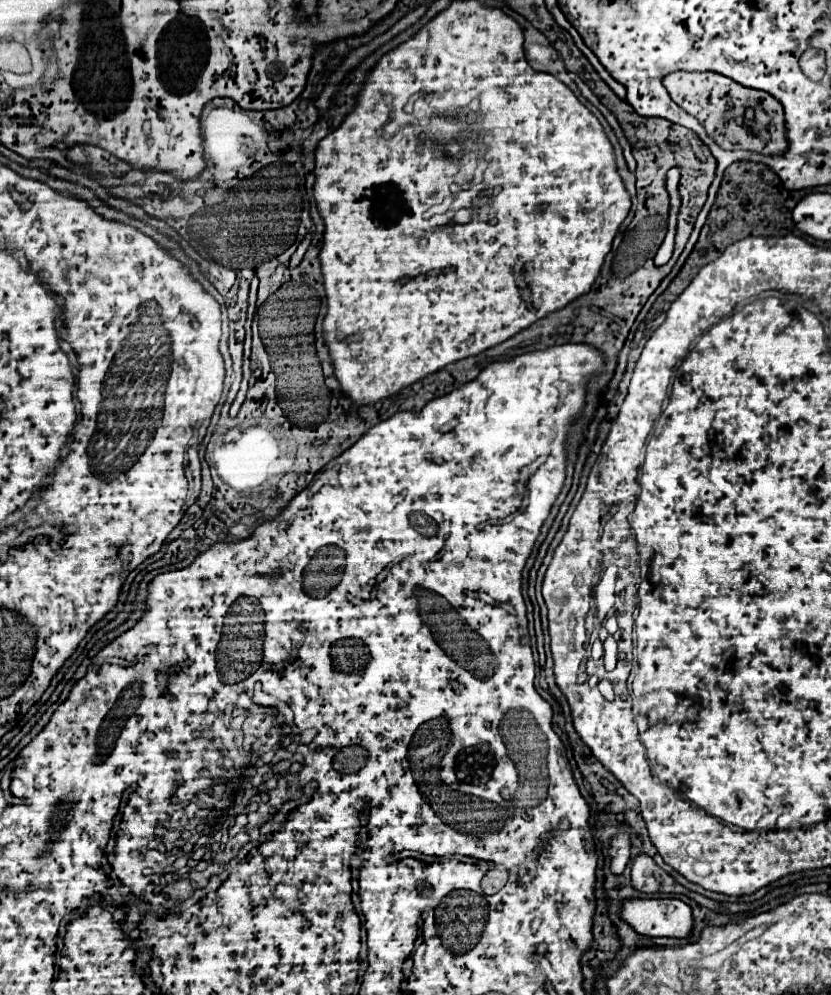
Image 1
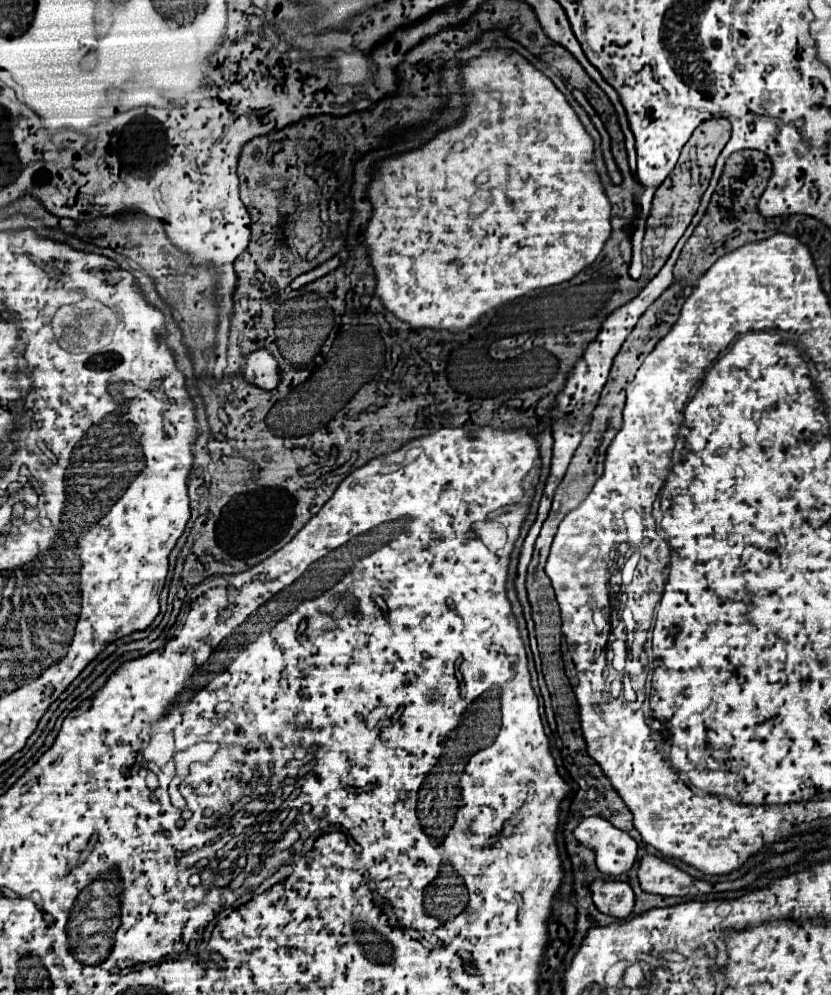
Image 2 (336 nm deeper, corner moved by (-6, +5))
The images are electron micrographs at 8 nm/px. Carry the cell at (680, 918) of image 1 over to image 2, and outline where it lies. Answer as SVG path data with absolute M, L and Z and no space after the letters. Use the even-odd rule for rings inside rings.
M595 880L591 884L595 906L613 918L627 918L635 908L635 894L627 882Z

